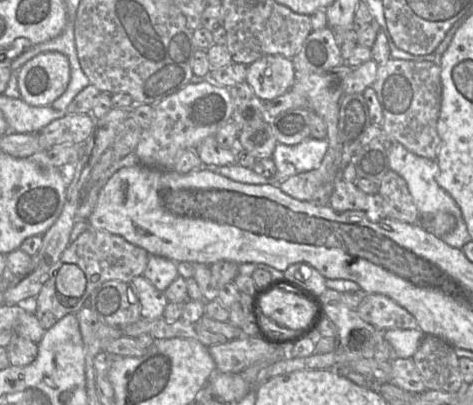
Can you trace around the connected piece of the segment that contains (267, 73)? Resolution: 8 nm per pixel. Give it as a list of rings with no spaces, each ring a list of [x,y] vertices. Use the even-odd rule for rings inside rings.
[[[264,56],[247,66],[245,81],[261,100],[271,100],[291,89],[295,81],[295,68],[289,58]]]

